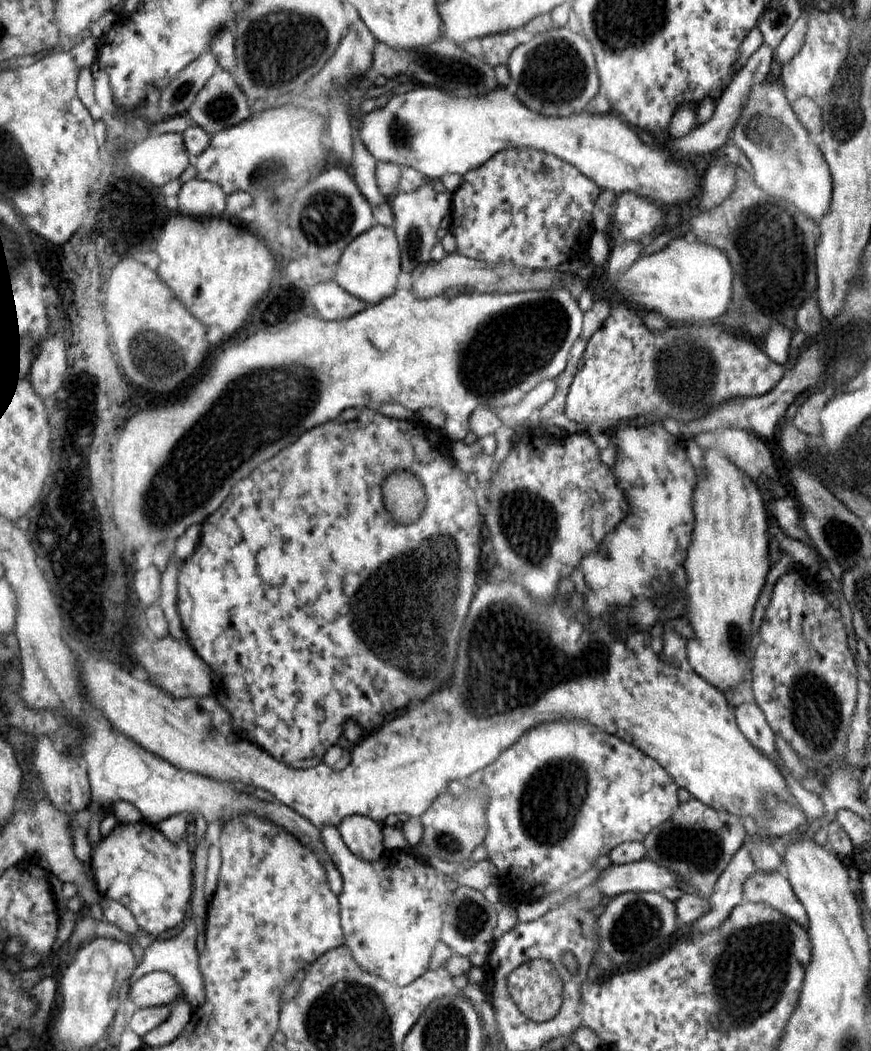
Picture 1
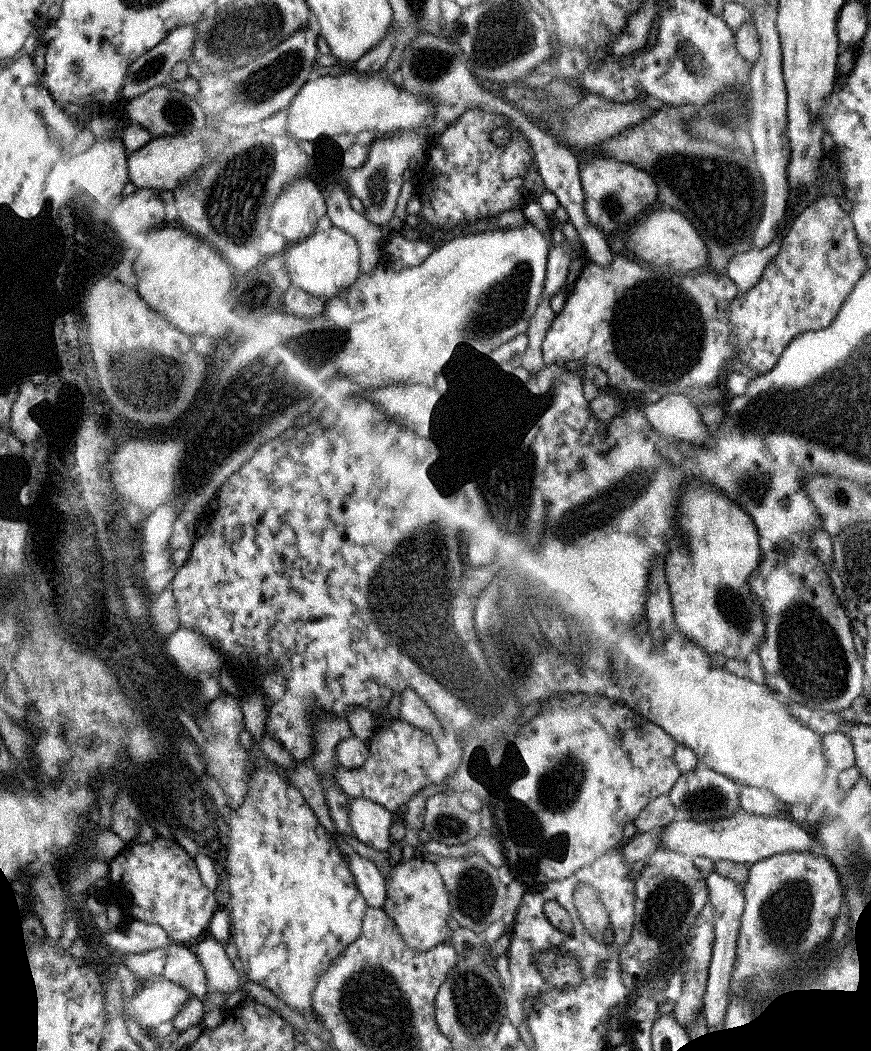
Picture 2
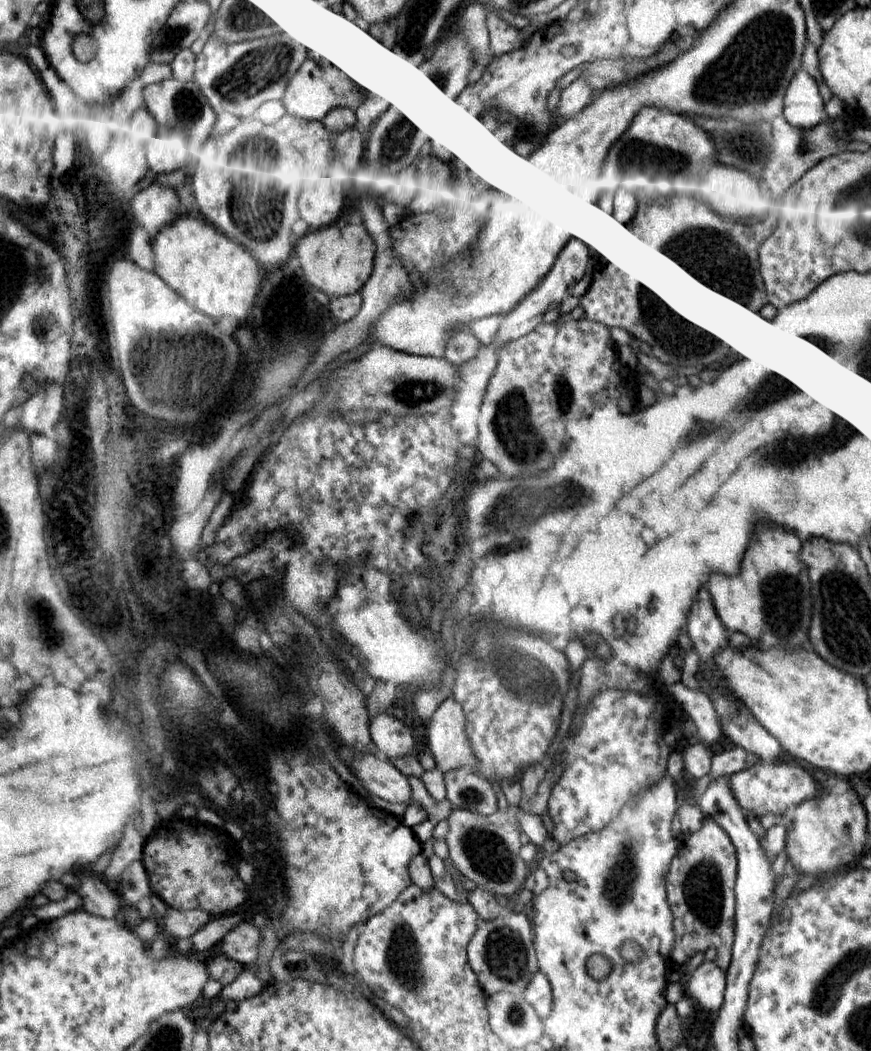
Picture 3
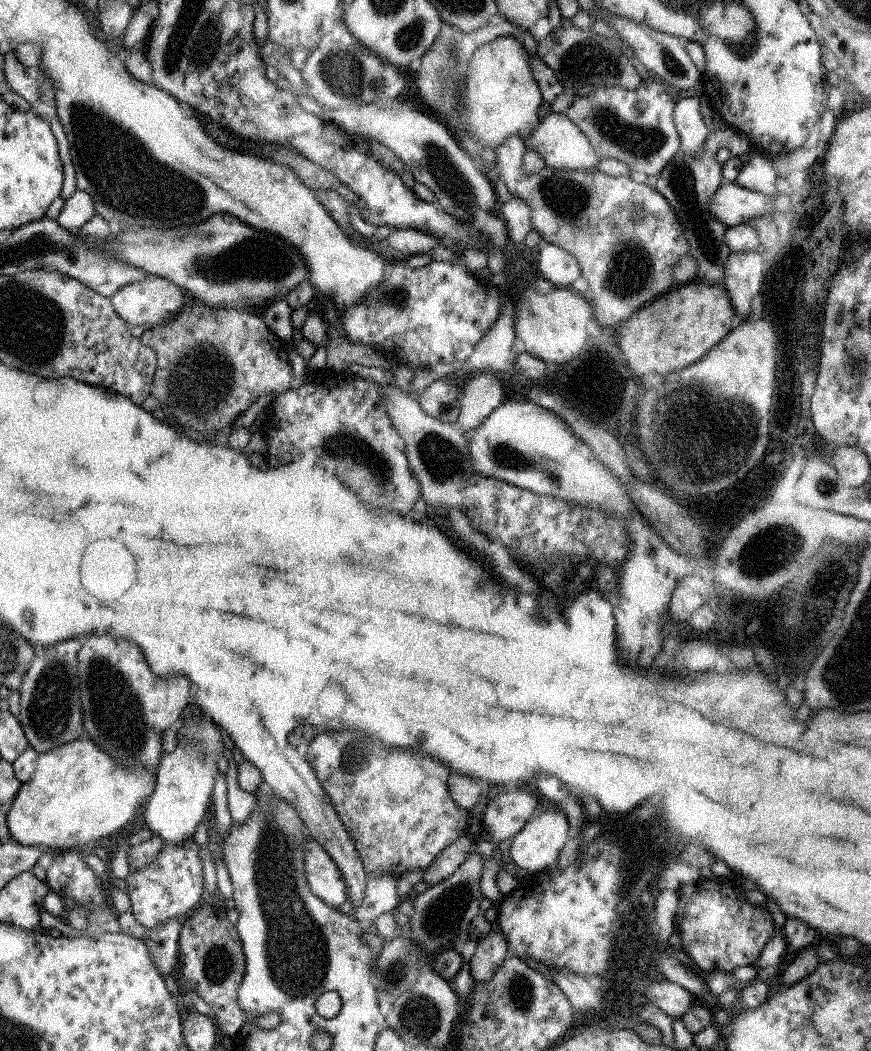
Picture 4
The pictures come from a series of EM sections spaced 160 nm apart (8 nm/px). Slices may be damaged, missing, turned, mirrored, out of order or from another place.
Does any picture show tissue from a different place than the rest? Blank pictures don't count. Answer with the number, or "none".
none

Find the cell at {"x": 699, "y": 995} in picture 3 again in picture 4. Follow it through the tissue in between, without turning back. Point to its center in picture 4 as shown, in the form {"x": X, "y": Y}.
{"x": 199, "y": 1034}

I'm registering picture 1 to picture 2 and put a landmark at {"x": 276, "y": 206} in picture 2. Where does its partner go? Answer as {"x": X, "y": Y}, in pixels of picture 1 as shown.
{"x": 321, "y": 216}

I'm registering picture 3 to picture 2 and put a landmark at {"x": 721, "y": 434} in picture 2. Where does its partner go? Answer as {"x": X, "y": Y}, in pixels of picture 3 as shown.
{"x": 747, "y": 411}

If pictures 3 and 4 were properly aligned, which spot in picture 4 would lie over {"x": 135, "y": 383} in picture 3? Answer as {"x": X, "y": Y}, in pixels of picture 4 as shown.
{"x": 757, "y": 433}

